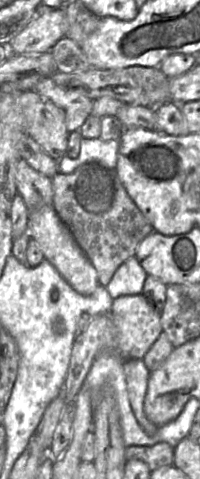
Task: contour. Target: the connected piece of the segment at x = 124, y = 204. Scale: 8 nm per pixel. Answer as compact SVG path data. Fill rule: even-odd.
M99 161L87 162L70 174L58 172L52 178L52 186L54 209L96 269L99 284L107 286L119 266L133 257L139 243L154 231L153 227L128 195L116 168L108 168Z

